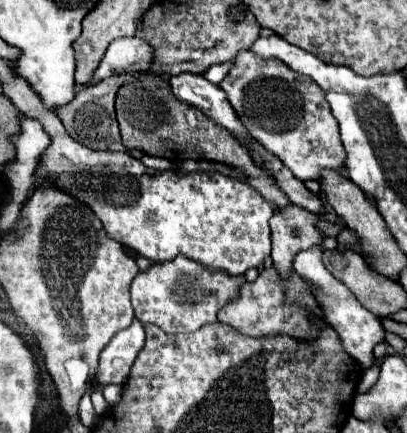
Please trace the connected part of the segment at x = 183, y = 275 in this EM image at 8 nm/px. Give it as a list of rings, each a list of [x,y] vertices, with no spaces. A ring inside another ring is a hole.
[[[183,255],[163,265],[151,265],[145,273],[139,273],[131,283],[131,303],[135,317],[141,323],[153,323],[165,333],[191,333],[201,325],[217,321],[217,311],[229,299],[237,297],[245,277],[231,277],[223,271],[211,271]]]

